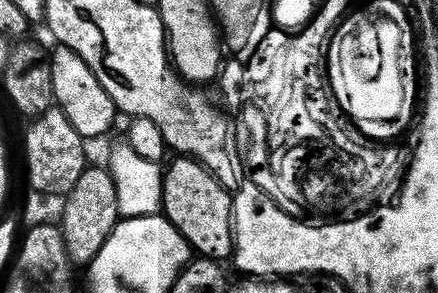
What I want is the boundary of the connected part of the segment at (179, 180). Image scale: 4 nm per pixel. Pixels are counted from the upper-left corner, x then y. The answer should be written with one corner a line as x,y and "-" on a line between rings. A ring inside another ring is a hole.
176,156
173,159
163,171
164,217
172,221
176,231
197,255
217,260
227,259
227,254
229,257
234,250
233,195
229,187
224,186
203,162
187,156

